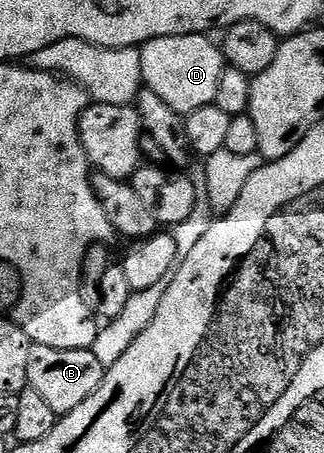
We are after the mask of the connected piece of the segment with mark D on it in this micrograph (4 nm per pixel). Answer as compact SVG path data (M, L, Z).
M208 34L172 35L147 41L140 48L143 61L143 83L181 116L190 115L203 105L215 103L219 77L225 72L226 62L222 48L209 40Z

